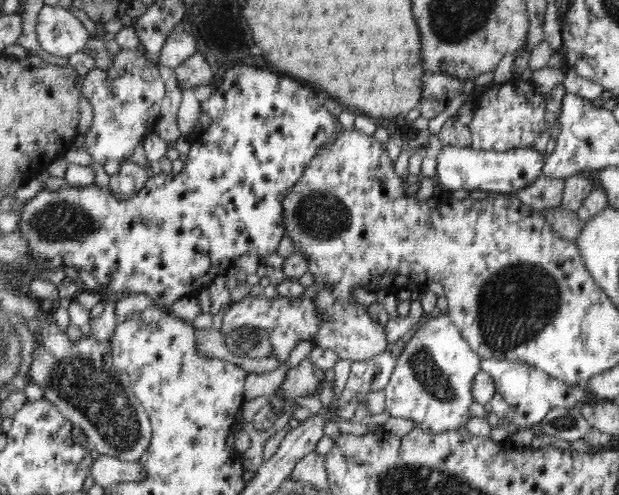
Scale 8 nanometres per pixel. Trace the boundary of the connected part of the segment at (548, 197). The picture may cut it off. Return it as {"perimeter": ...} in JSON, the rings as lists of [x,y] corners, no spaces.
{"perimeter":[[[542,174],[515,194],[522,203],[542,212],[542,209],[552,209],[562,205],[563,189],[564,179],[544,177]]]}

